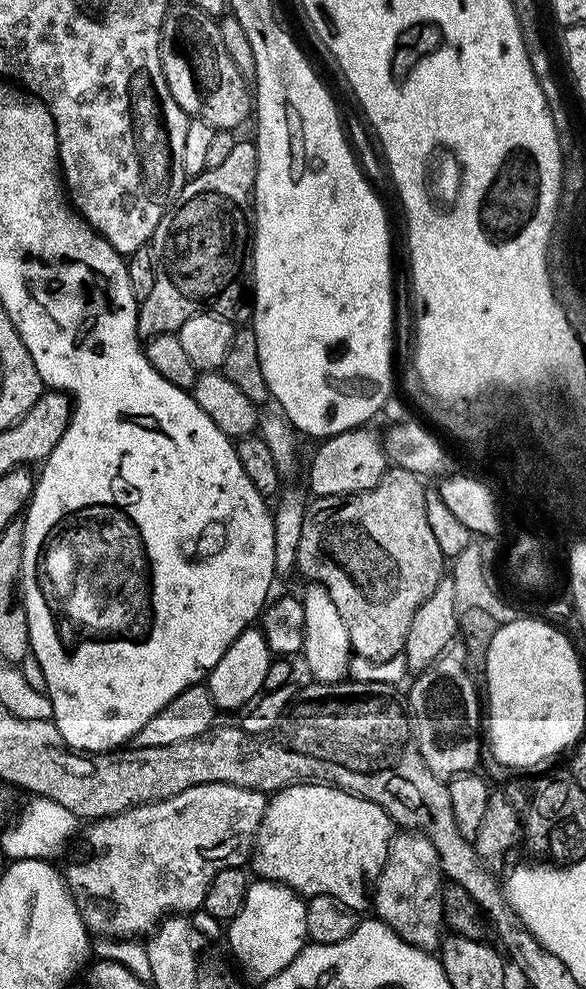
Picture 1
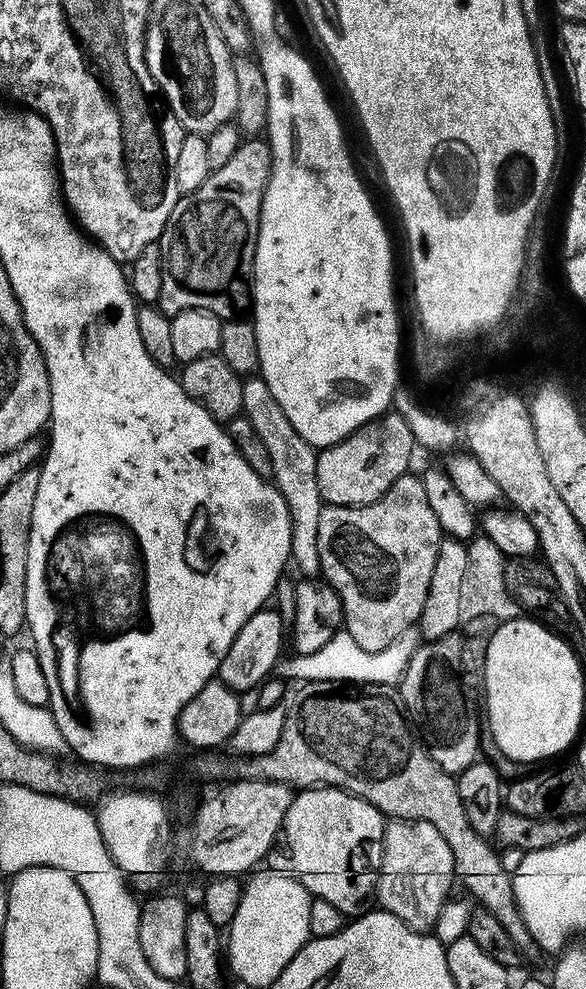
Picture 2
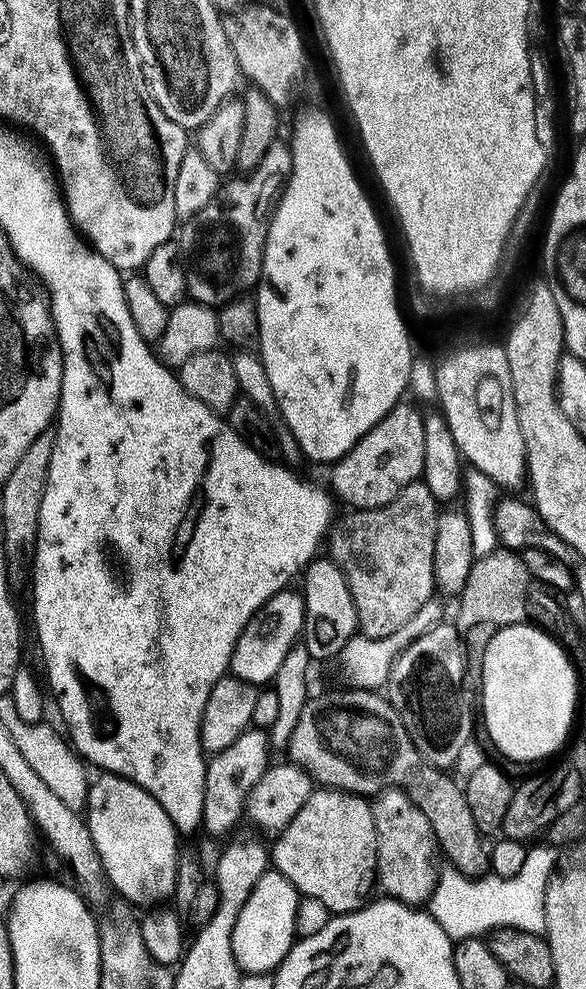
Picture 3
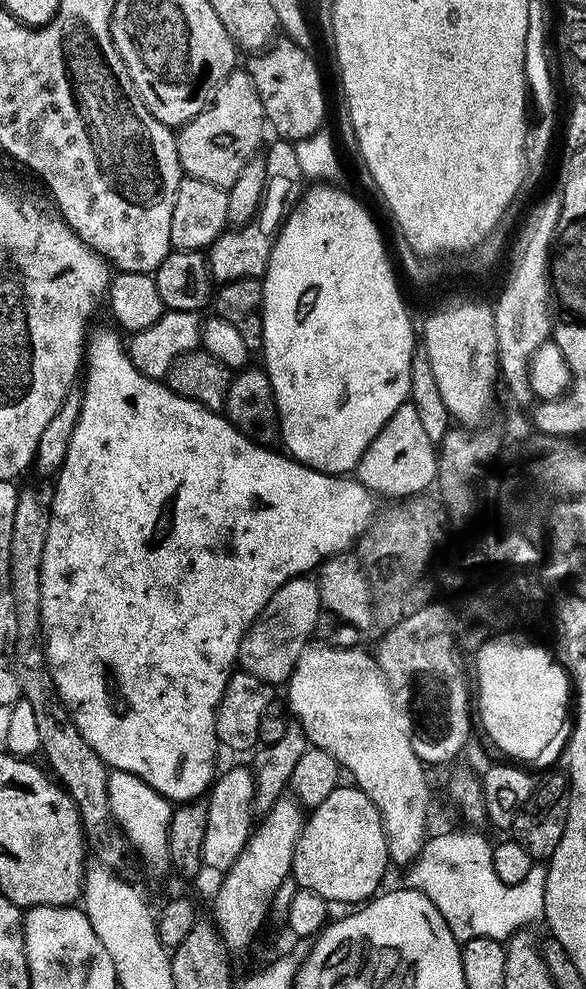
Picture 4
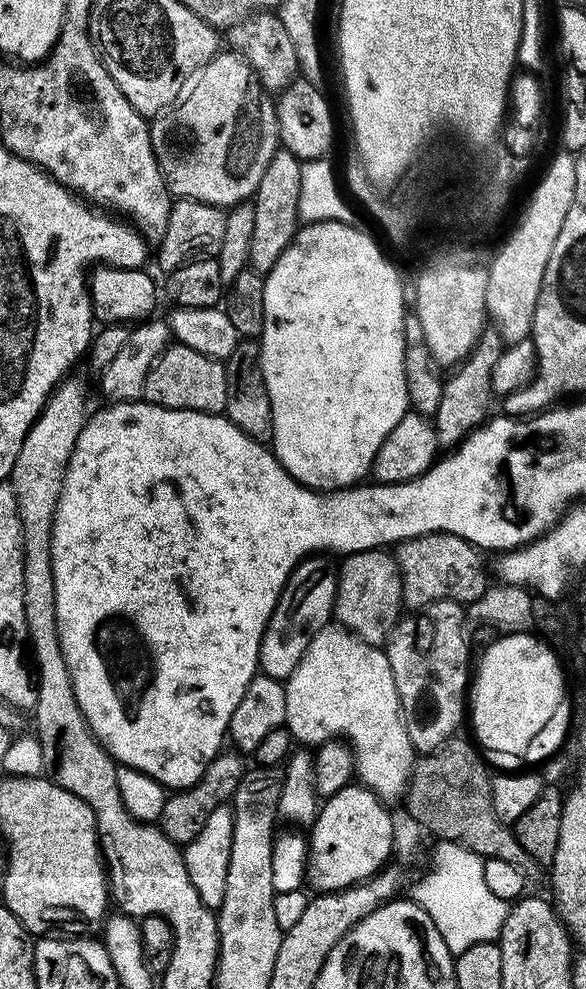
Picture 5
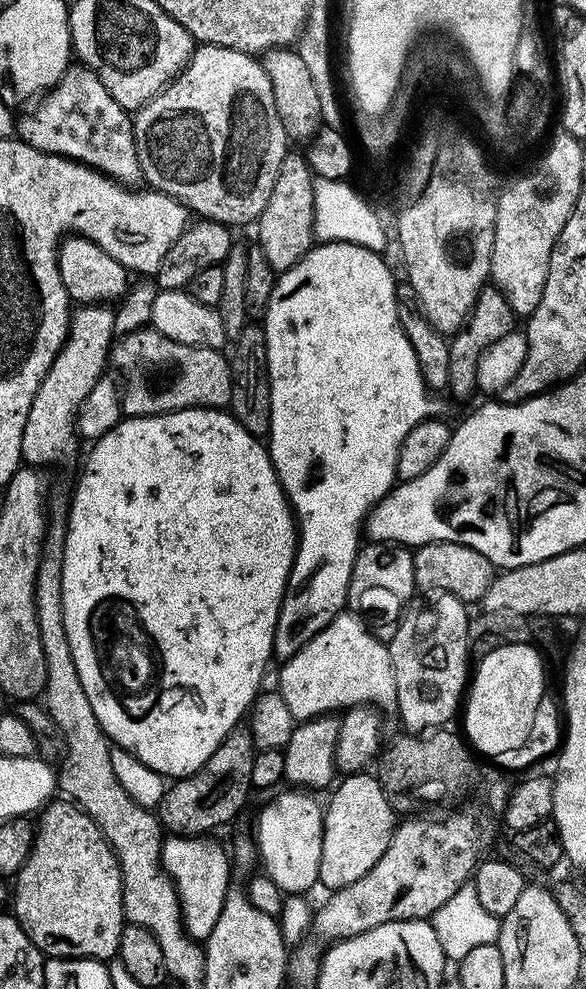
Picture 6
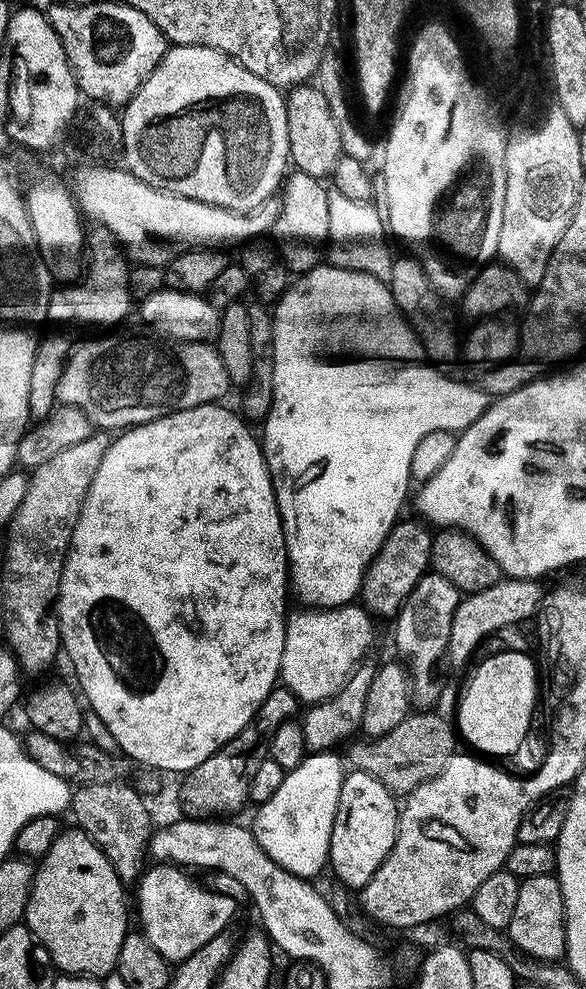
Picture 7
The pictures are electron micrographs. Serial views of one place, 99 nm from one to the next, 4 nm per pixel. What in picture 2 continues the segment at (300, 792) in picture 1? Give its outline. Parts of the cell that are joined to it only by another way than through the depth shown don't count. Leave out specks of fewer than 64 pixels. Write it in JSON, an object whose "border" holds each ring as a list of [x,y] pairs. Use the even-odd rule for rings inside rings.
{"border":[[[323,786],[297,791],[282,827],[288,852],[276,852],[271,867],[297,878],[315,899],[330,902],[345,917],[355,918],[365,911],[364,899],[373,895],[376,886],[377,873],[373,861],[368,861],[368,847],[383,841],[385,823],[383,812],[351,792]]]}

